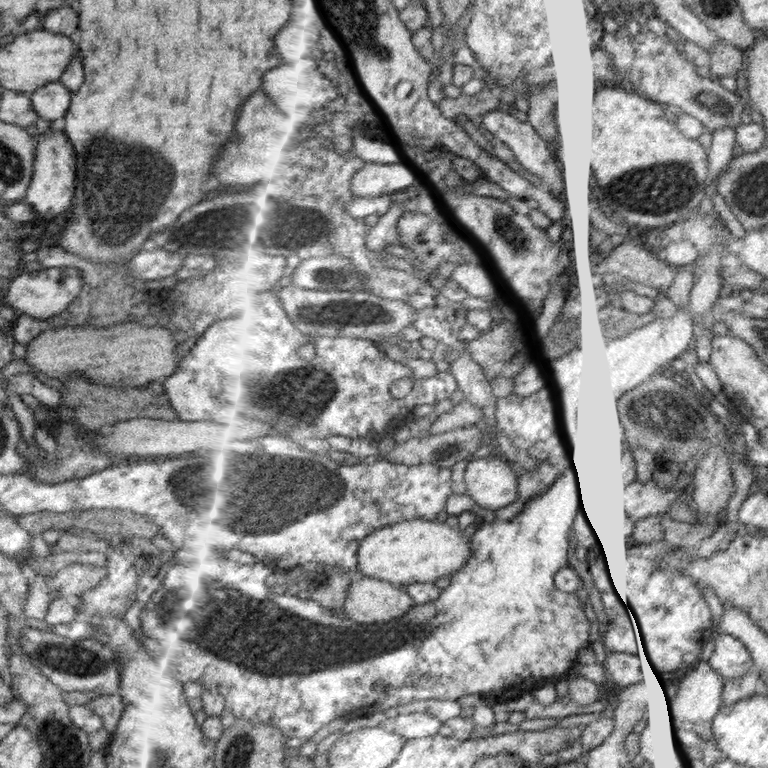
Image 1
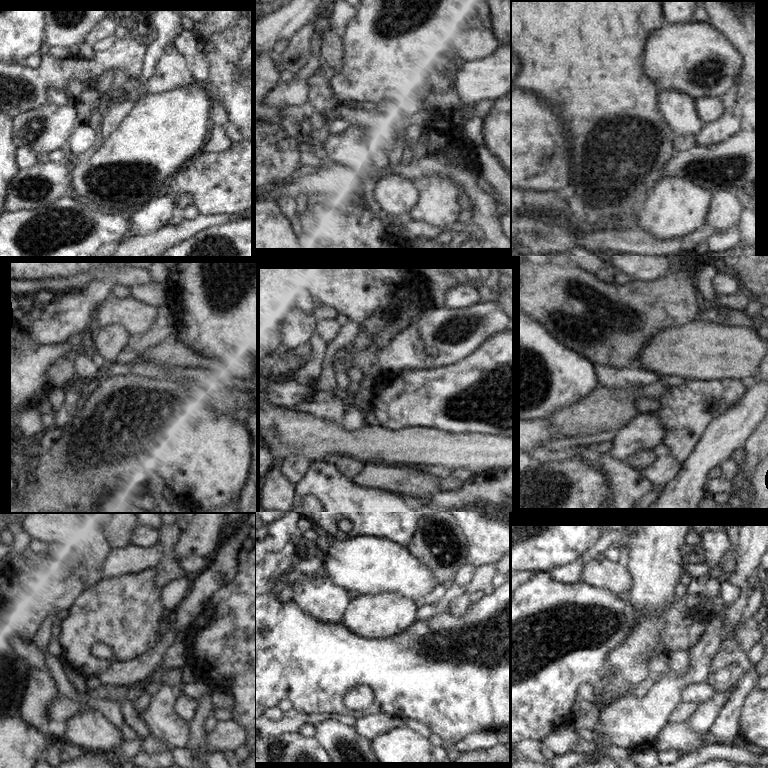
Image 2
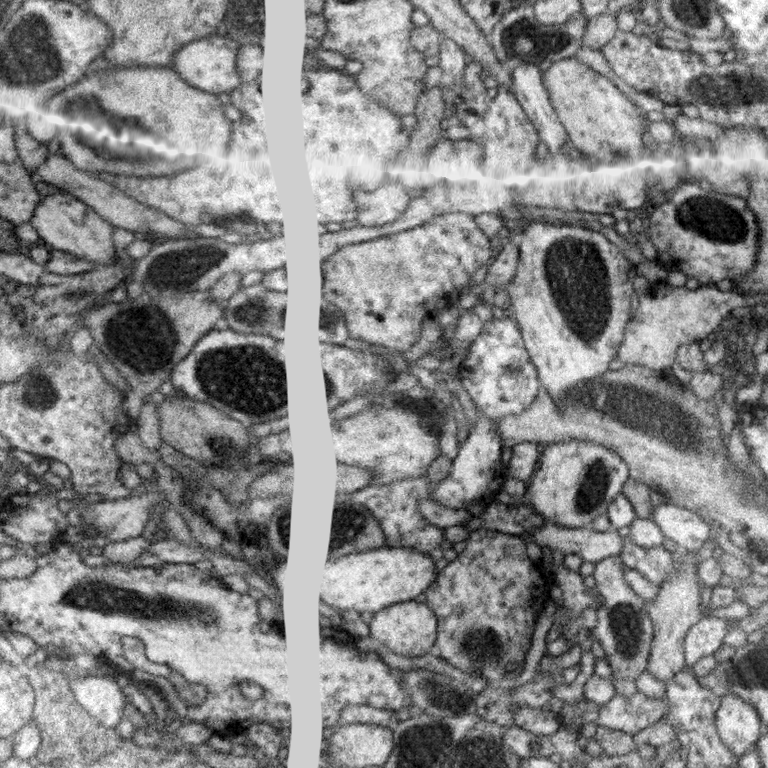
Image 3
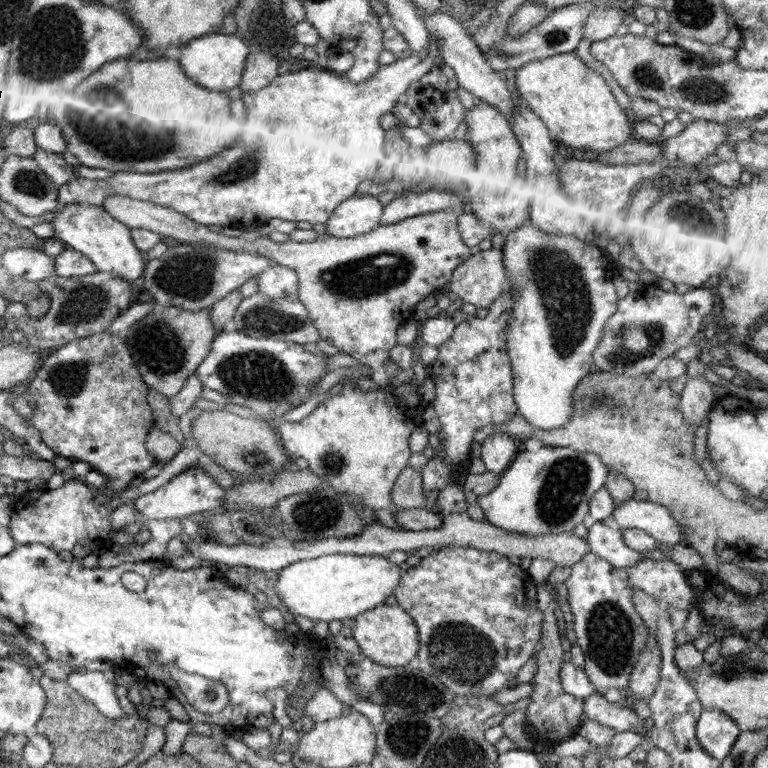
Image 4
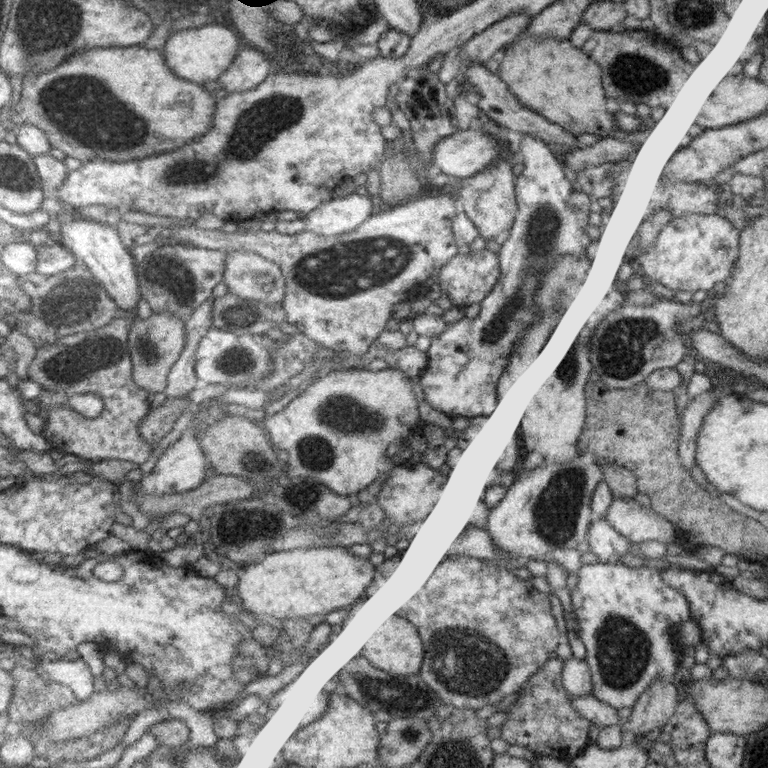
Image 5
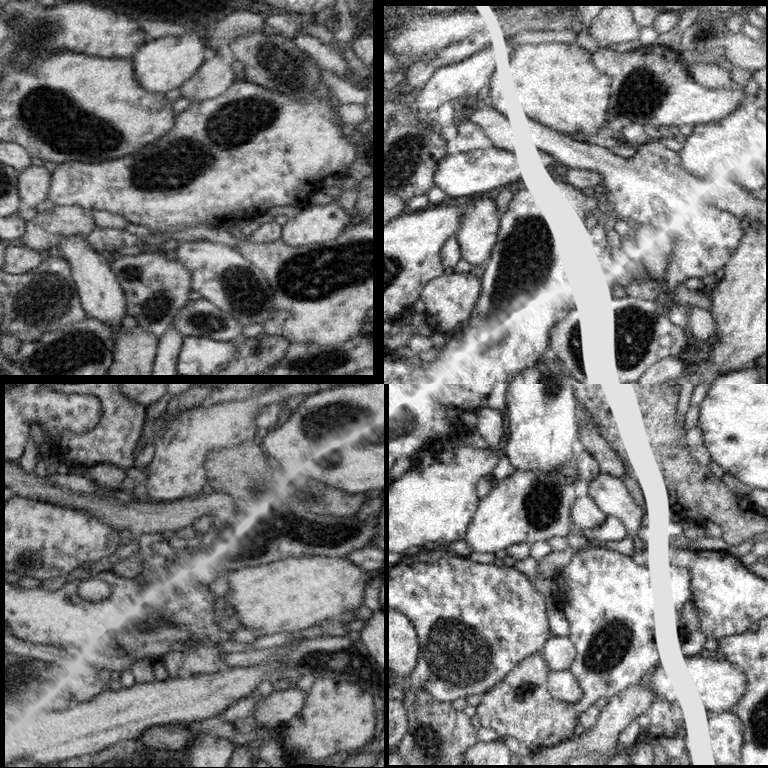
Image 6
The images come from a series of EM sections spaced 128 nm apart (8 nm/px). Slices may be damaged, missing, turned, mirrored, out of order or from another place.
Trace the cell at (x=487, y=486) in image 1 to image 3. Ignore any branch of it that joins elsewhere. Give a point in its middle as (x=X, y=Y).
(x=522, y=466)

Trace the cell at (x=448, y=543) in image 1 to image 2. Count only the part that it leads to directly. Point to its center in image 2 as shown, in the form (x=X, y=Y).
(x=372, y=565)

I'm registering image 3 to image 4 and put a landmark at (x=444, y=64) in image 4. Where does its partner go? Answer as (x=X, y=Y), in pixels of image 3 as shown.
(x=469, y=64)

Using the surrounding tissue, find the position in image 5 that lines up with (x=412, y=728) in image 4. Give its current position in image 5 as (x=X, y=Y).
(x=416, y=733)

